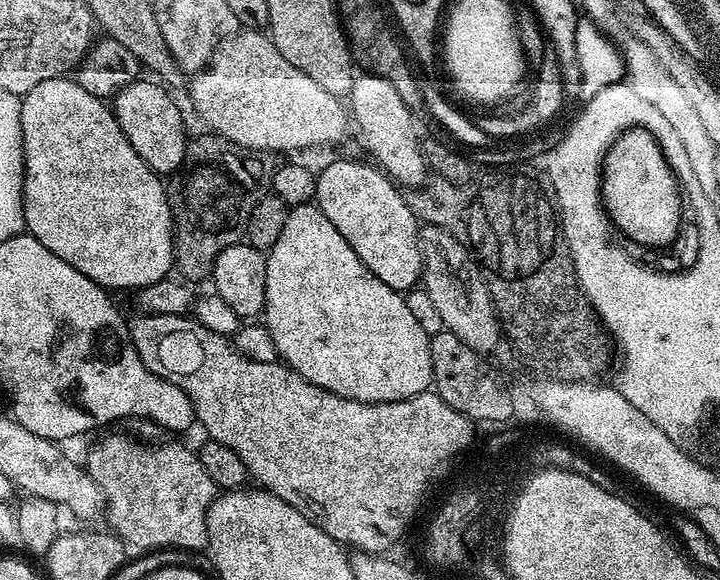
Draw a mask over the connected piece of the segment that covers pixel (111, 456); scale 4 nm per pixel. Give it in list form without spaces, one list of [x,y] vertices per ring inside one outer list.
[[[108,436],[105,440],[100,440],[88,452],[88,464],[86,463],[86,471],[91,476],[92,481],[100,487],[104,495],[104,507],[106,509],[107,527],[111,529],[115,535],[124,541],[125,545],[136,548],[201,548],[208,547],[208,527],[206,526],[206,514],[208,507],[218,495],[216,484],[210,478],[210,474],[206,474],[206,466],[202,466],[199,455],[195,451],[192,452],[184,444],[156,444],[151,448],[148,444],[139,444],[136,440],[131,440],[128,436]]]

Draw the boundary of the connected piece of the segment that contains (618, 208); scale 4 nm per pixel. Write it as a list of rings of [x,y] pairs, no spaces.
[[[627,128],[621,136],[616,139],[610,146],[610,150],[604,159],[604,172],[600,175],[600,194],[604,211],[608,213],[608,219],[617,233],[625,232],[630,239],[636,244],[641,244],[644,248],[664,248],[676,235],[680,232],[680,200],[682,204],[682,189],[679,180],[672,173],[672,167],[666,162],[666,158],[662,154],[662,150],[658,146],[658,142],[654,138],[654,134],[650,134],[645,128]]]

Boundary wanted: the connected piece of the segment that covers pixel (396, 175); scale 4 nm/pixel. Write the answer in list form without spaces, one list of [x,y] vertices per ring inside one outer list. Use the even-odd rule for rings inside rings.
[[[371,74],[357,75],[350,93],[350,116],[354,128],[360,131],[366,147],[372,151],[371,159],[382,169],[389,180],[401,189],[411,190],[423,188],[430,176],[427,160],[424,158],[421,137],[416,137],[416,120],[413,109],[402,102],[398,90],[386,82],[386,78],[378,78]]]

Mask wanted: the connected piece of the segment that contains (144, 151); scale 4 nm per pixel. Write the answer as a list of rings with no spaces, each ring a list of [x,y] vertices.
[[[138,78],[133,84],[127,84],[122,91],[116,93],[116,121],[118,126],[122,126],[130,146],[138,150],[138,154],[153,170],[160,174],[179,173],[190,147],[190,140],[188,141],[188,136],[184,133],[184,116],[180,113],[179,106],[172,101],[173,93],[167,87],[151,79],[144,79]]]

